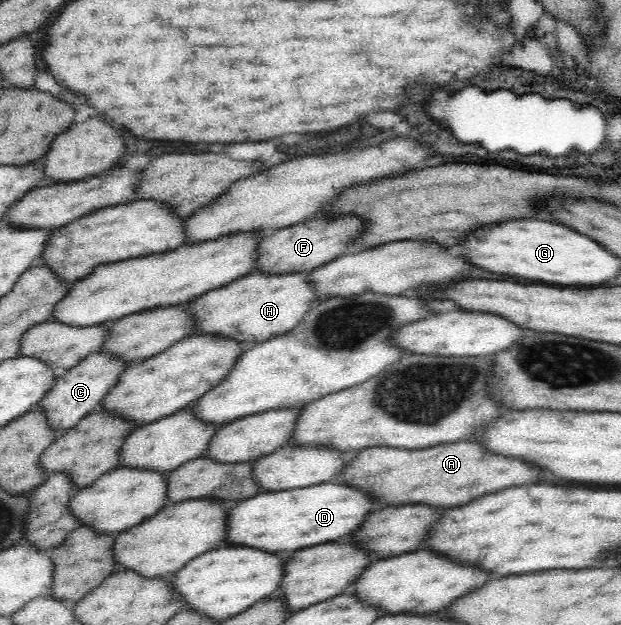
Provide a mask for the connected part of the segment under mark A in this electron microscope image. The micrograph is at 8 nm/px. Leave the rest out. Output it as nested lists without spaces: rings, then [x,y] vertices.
[[[471,439],[409,451],[385,446],[365,448],[354,454],[343,473],[347,483],[365,491],[373,491],[377,501],[383,503],[405,505],[429,501],[429,505],[455,507],[465,505],[477,497],[501,491],[505,487],[537,483],[543,469],[525,463],[527,461],[521,458],[489,452],[481,442]]]

